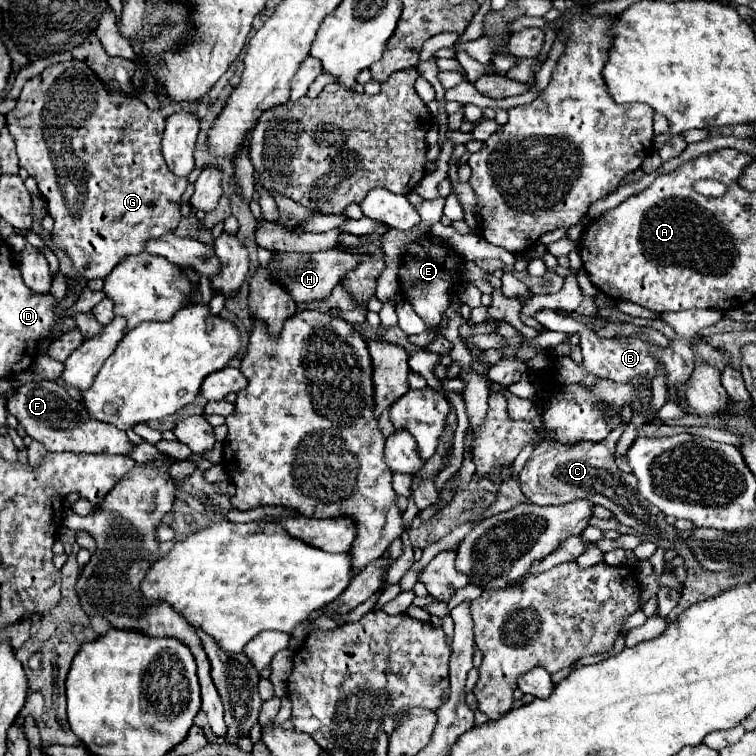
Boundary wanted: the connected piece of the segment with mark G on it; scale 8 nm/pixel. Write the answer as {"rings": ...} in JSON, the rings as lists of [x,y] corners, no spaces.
{"rings":[[[70,60],[70,62],[58,62],[48,66],[44,72],[40,72],[38,76],[30,78],[24,88],[22,94],[16,102],[16,108],[6,116],[6,124],[10,134],[16,138],[16,148],[18,148],[18,158],[20,158],[20,166],[28,170],[28,174],[36,180],[40,194],[46,198],[48,204],[48,214],[54,220],[54,230],[52,230],[52,240],[54,244],[72,260],[74,270],[86,278],[86,280],[94,280],[94,278],[104,278],[110,274],[110,270],[126,256],[130,254],[138,254],[144,250],[146,240],[148,238],[156,238],[162,236],[170,230],[174,230],[182,218],[180,214],[180,200],[182,194],[188,186],[186,178],[178,178],[174,176],[162,158],[162,150],[160,150],[160,142],[162,142],[162,134],[164,134],[164,118],[160,114],[160,110],[150,110],[146,104],[142,104],[142,100],[134,98],[134,96],[126,96],[120,92],[110,92],[96,76],[94,72],[82,64],[80,60]]]}

